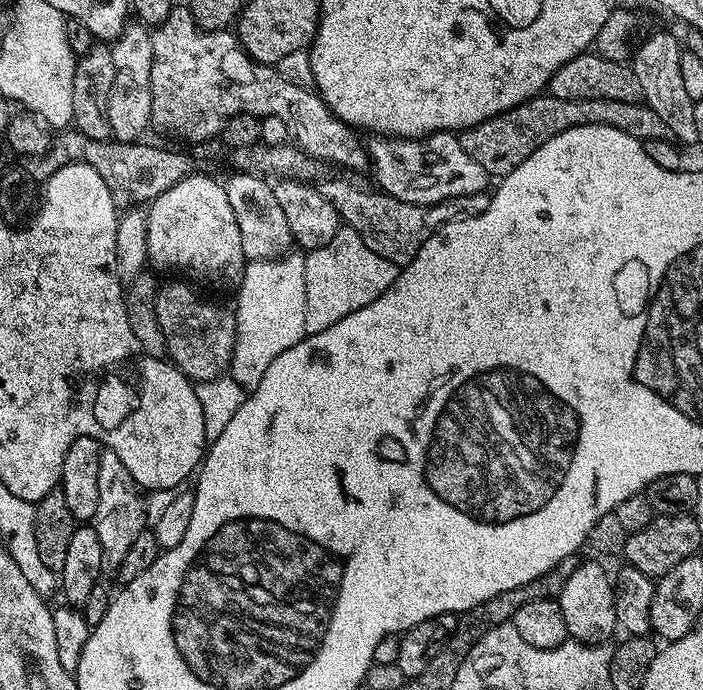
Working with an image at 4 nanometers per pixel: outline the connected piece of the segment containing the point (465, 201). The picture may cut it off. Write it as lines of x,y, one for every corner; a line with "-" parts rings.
346,180
319,181
318,187
322,198
326,198
330,206
334,206
341,221
357,231
358,237
362,238
362,242
370,250
399,266
409,264
417,250
426,242
426,238
430,238
430,234
437,228
448,224
451,220
465,220
482,214
492,201
491,195
485,191
422,206
399,201
398,198
385,195
380,190
363,192

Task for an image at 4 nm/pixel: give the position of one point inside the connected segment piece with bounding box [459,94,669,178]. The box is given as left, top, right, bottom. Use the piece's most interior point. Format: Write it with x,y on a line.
499,145

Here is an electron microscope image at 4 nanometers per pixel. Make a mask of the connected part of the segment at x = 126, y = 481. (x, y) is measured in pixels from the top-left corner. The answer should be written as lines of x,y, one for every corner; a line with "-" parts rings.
101,451
98,462
98,510
94,527
98,542
102,542
102,566
105,573
119,573
122,558
126,558
126,550
130,550
138,534
146,531
146,503
143,495
145,493
140,483
134,474
130,474
130,470
126,470
122,458
118,458
116,452

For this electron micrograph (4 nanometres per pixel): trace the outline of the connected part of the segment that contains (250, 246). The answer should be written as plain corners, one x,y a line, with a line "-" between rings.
235,171
226,180
224,189
226,198
230,198
230,206
234,210
234,218
238,222
238,234
242,234
242,250
249,260
275,260
285,255
293,247
290,225
286,222
286,214
282,206
278,206
278,198
274,198
274,187
267,184
263,175
254,172

